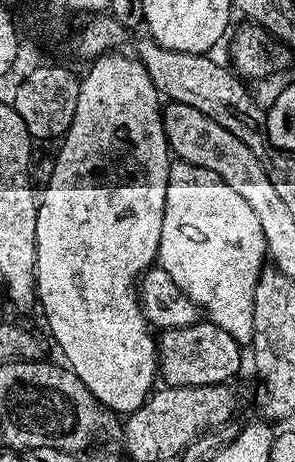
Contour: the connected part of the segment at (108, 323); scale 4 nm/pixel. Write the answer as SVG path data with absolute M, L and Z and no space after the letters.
M113 50L97 56L91 61L88 73L83 73L78 94L78 110L74 114L74 122L70 130L62 138L64 144L56 156L56 165L48 176L48 185L44 192L39 193L38 226L36 227L36 294L39 307L44 307L44 316L48 319L46 325L51 339L60 347L65 356L67 367L79 378L96 401L103 404L113 414L131 414L138 411L148 401L158 380L158 357L156 354L157 337L154 329L144 316L140 305L138 285L146 269L157 263L160 254L160 239L162 238L162 214L166 210L166 186L168 185L168 169L170 167L170 149L168 139L164 133L162 119L162 97L157 92L154 82L150 82L150 74L146 74L146 66L135 55L127 56L124 50Z

